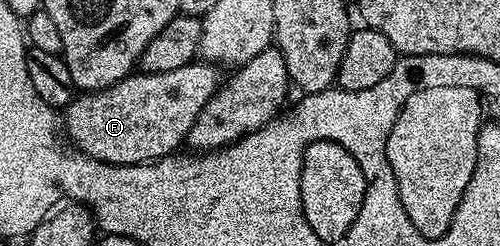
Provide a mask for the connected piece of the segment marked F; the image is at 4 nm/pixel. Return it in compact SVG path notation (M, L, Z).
M201 60L188 63L184 68L172 68L172 72L163 74L144 74L141 72L131 73L130 77L120 80L115 86L109 86L107 90L95 90L93 92L82 92L75 97L69 106L65 107L66 114L66 134L70 137L69 145L77 150L79 154L87 154L89 158L95 158L101 162L107 162L113 166L139 166L142 162L152 162L160 158L165 158L177 151L185 143L188 132L192 124L196 124L196 116L200 116L200 108L208 104L208 100L217 92L220 85L219 67Z

